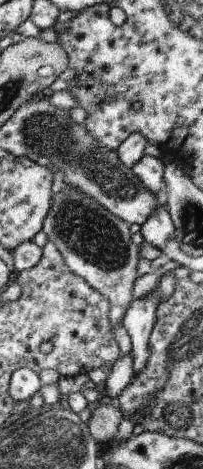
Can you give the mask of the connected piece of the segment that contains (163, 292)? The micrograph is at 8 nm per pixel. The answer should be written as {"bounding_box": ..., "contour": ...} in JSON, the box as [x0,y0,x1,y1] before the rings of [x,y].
{"bounding_box":[122,272,176,379],"contour":[[[166,272],[160,276],[158,286],[150,294],[130,302],[130,308],[126,310],[122,326],[126,328],[130,336],[131,350],[129,352],[133,358],[134,372],[132,379],[136,374],[142,374],[142,370],[148,364],[149,337],[156,324],[156,310],[164,300],[168,300],[174,294],[174,288],[176,288],[176,276],[172,272]]]}

